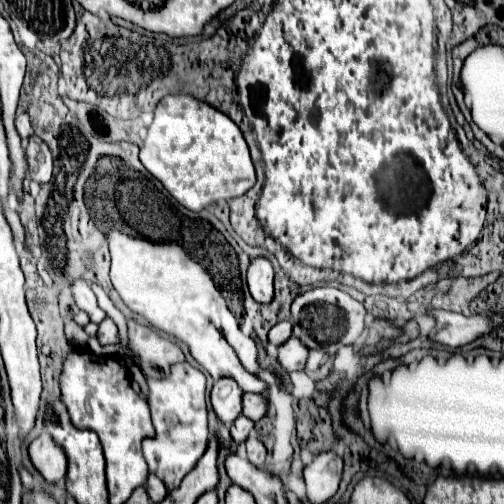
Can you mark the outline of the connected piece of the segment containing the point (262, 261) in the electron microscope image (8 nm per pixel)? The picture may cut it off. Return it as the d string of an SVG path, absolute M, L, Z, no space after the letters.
M264 256L252 258L248 272L246 272L246 282L250 288L250 294L258 302L268 302L274 296L274 268L272 262Z

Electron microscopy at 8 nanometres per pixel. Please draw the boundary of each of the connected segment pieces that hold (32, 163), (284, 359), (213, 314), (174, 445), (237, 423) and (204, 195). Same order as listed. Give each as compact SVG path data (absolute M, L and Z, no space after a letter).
M32 136L26 144L26 160L28 160L28 174L34 182L46 184L52 178L52 156L50 148L38 136Z
M290 336L290 340L278 346L278 362L286 372L304 370L306 358L308 358L308 348L304 348L300 340L296 340L294 336Z
M110 232L108 242L112 256L110 280L132 312L146 318L150 326L184 342L190 348L190 354L214 380L232 378L242 392L252 394L262 394L268 388L260 376L254 376L258 372L258 348L254 338L240 330L220 290L198 262L194 262L178 244L154 244L146 238L132 238L122 232Z
M188 362L174 364L170 376L164 380L148 380L148 404L150 404L152 424L154 424L156 434L154 434L154 438L142 440L142 452L144 452L150 472L156 474L166 484L168 492L172 492L174 488L180 486L182 478L190 472L190 468L196 466L196 462L200 460L200 456L204 454L204 450L208 446L208 412L206 412L204 388L206 388L204 374L200 370L196 370L194 366L190 366Z
M238 416L234 420L234 424L230 426L230 436L232 436L232 440L236 444L242 444L248 438L248 434L250 434L252 428L254 428L254 422L252 420L248 420L246 416Z
M166 96L156 106L156 118L148 128L144 138L144 148L140 150L140 162L144 168L158 178L164 188L188 210L200 212L202 208L216 204L220 200L230 200L246 194L256 184L254 164L250 160L248 144L240 128L220 110L192 98L192 96Z

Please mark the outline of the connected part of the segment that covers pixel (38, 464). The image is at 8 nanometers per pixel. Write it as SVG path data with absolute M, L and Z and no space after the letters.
M46 432L28 444L28 456L46 482L62 482L66 478L66 456Z

